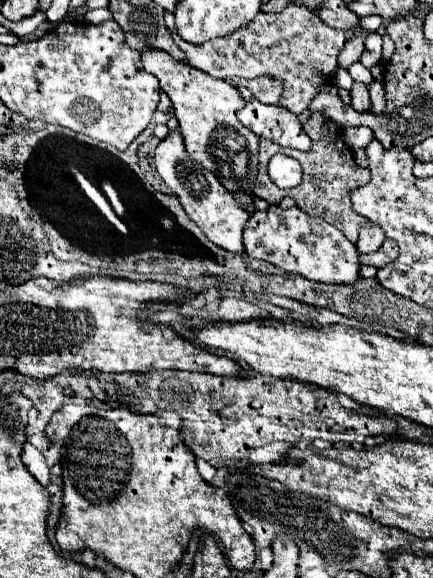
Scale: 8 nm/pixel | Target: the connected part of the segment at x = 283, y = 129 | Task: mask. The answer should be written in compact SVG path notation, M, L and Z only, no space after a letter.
M238 88L246 100L246 108L238 112L240 122L250 128L256 136L268 138L280 146L296 148L308 152L312 142L302 132L302 124L296 114L288 112L284 106L266 106L258 102L246 88Z

